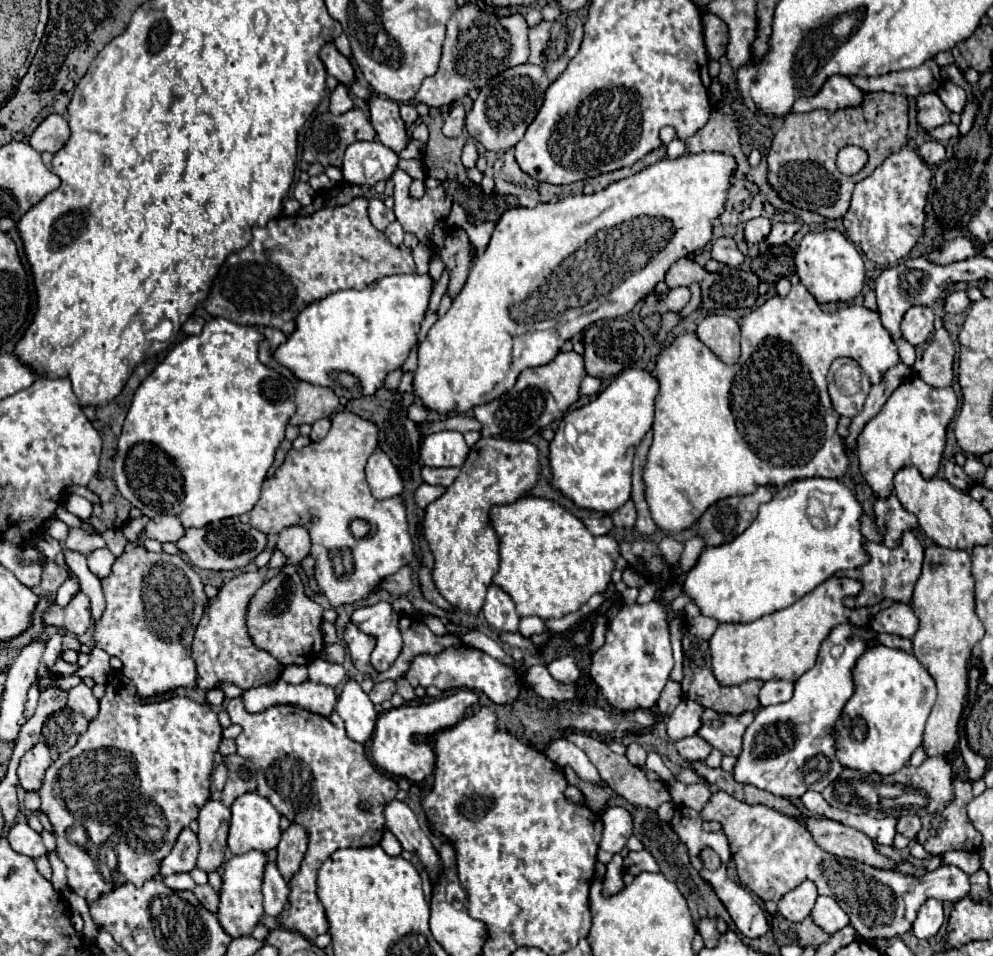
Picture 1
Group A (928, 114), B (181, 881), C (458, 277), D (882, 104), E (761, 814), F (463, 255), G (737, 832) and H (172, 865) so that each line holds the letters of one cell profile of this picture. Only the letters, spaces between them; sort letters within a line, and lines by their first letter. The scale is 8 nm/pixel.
A
B
C F
D
E G
H

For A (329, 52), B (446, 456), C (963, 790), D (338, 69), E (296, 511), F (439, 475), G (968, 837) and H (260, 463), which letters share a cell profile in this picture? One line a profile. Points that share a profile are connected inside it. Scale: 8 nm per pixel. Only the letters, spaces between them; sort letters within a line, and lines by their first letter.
A D
B
C G
E
F
H

